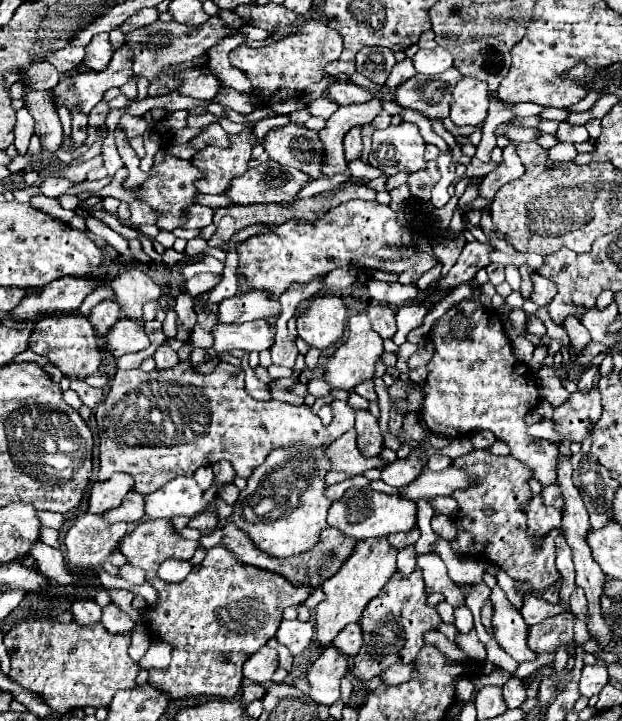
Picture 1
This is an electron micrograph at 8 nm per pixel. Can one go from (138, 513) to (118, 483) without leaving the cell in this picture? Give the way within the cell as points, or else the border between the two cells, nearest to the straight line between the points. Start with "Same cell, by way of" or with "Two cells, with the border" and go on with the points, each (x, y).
Two cells, with the border (102, 515), (102, 513), (108, 512), (113, 508), (118, 508), (125, 499), (125, 496), (134, 489)

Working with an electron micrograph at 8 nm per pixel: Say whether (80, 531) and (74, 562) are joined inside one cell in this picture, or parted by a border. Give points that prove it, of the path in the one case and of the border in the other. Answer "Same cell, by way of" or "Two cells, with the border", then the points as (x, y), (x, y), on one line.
Same cell, by way of (80, 547)

